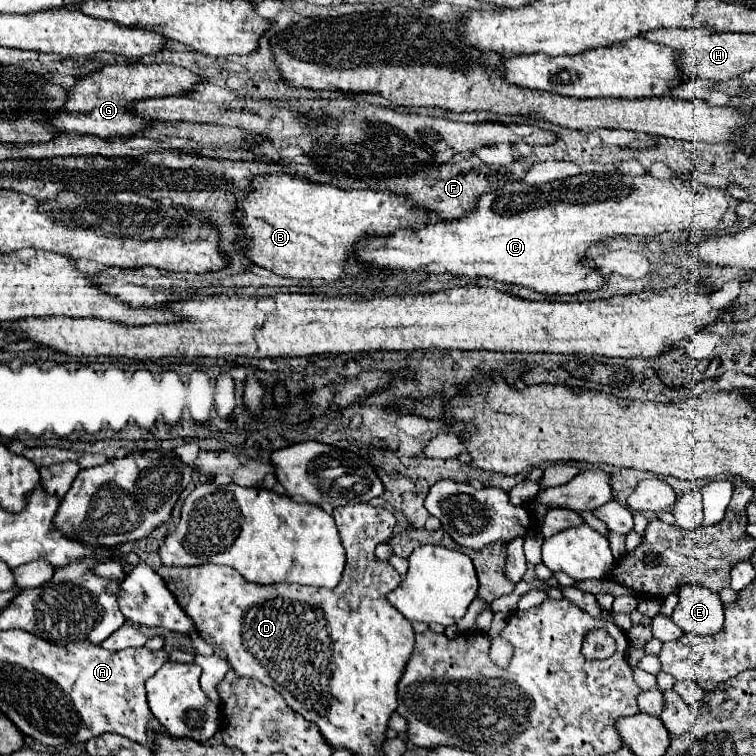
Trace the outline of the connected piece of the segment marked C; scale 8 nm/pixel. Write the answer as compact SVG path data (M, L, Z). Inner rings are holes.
M579 173L569 179L551 181L545 185L525 185L509 183L497 189L497 193L485 193L477 201L477 209L461 219L431 223L419 233L413 229L403 233L393 233L391 237L367 235L357 245L359 261L379 265L383 269L395 271L423 271L423 273L453 273L471 279L489 277L495 281L523 285L539 293L549 295L573 295L579 291L597 291L607 283L607 277L599 273L585 261L585 253L591 247L611 239L611 237L655 237L667 231L715 231L733 227L739 219L737 215L739 199L735 199L727 189L701 185L695 177L681 179L657 179L651 173L645 175L625 175L625 173Z

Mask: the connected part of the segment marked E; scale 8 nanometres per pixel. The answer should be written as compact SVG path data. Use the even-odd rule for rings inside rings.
M681 585L679 603L671 619L685 633L719 633L719 629L723 629L723 603L719 599L719 593L709 591L701 585Z

